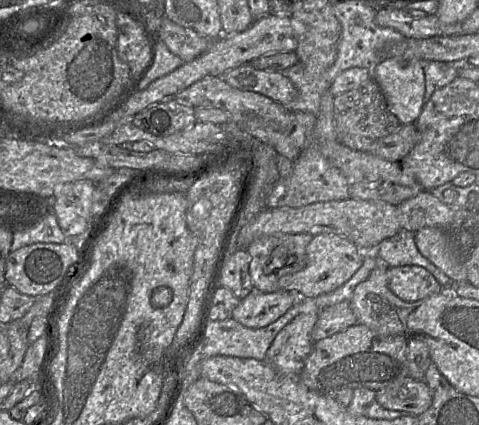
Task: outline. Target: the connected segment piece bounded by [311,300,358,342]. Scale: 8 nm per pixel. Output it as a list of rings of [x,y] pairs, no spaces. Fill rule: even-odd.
[[[344,300],[320,310],[312,330],[312,340],[317,342],[325,339],[357,323],[358,320],[352,310],[351,301]]]

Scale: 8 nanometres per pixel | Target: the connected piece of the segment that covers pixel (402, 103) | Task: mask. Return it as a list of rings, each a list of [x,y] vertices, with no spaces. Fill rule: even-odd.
[[[390,58],[372,70],[389,110],[403,125],[415,123],[425,105],[425,63]]]

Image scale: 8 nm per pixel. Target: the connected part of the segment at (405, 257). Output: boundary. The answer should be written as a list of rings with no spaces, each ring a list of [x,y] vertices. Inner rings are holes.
[[[401,229],[380,242],[374,254],[388,267],[421,266],[427,269],[442,287],[453,286],[454,281],[420,253],[415,242],[415,232]]]

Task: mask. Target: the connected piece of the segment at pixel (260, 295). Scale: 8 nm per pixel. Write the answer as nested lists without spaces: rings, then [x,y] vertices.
[[[253,290],[247,297],[241,299],[233,310],[232,317],[248,328],[263,328],[283,316],[300,297],[286,290],[272,293]]]

